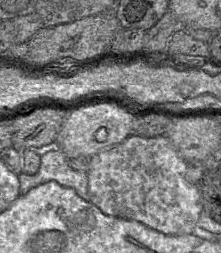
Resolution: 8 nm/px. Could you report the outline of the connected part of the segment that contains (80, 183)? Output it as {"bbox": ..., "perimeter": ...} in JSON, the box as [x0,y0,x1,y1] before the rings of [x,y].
{"bbox":[18,146,90,201],"perimeter":[[[56,146],[41,151],[41,164],[36,174],[20,173],[18,179],[20,195],[40,184],[56,181],[64,187],[74,189],[81,198],[90,201],[87,173],[71,168],[67,156]]]}

